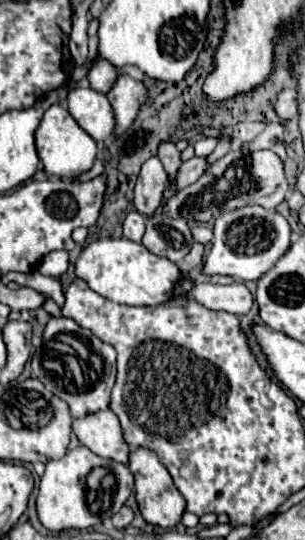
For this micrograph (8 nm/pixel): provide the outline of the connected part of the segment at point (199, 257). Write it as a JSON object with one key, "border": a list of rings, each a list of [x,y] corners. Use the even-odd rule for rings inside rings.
{"border":[[[193,245],[193,249],[185,255],[185,259],[183,259],[183,263],[181,263],[181,271],[189,271],[189,269],[193,269],[193,267],[197,267],[197,265],[201,265],[203,263],[203,245]]]}

